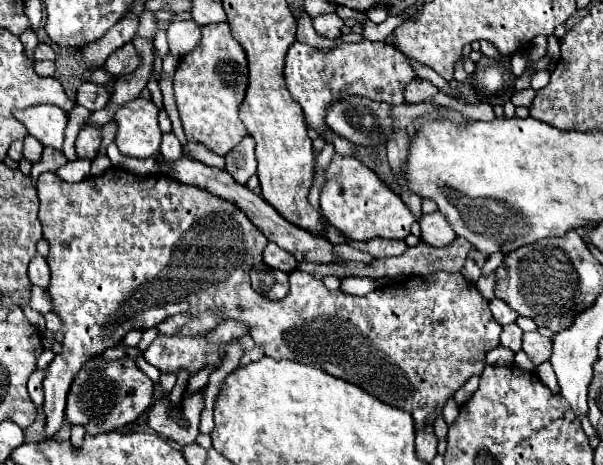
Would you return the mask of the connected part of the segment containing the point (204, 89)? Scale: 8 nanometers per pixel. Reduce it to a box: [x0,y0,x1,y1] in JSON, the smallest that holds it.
[174,23,248,157]

